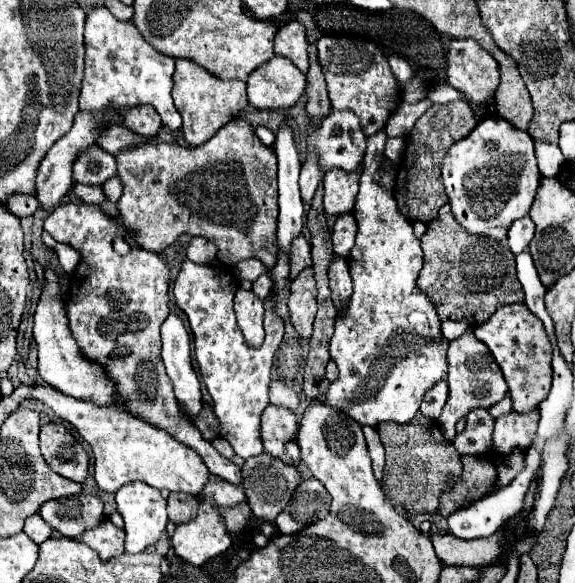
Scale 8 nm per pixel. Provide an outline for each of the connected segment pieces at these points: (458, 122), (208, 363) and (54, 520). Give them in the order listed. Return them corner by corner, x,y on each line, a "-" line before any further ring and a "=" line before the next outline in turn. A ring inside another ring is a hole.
455,100
449,104
433,104
413,126
413,130
405,136
405,156
399,164
397,178
395,178
395,200
399,204
399,212
409,222
423,222
429,224
439,208
449,202
443,180
441,180
441,166
445,152
455,142
469,136
469,132
475,128
477,120
473,116
473,110
467,102
=
185,260
177,278
175,278
173,294
175,294
177,306
189,318
191,332
193,332
193,344
195,344
195,360
199,364
203,382
213,398
213,412
217,414
217,418
221,422
221,438
225,438
233,446
237,456
251,458
251,456
259,456
259,454
264,453
260,428
261,410
265,410
265,406
270,403
268,391
271,382
271,364
273,364
273,356
283,340
284,322
279,320
275,314
271,314
271,298
264,300
264,308
267,310
267,314
264,316
265,340
261,348
251,348
245,342
245,338
237,326
237,320
235,320
233,298
235,298
237,288
239,288
239,283
233,270
220,269
217,272
209,264
201,266
201,264
195,264
191,260
=
75,494
49,500
39,510
41,518
65,538
79,538
85,530
103,522
103,502
97,496

